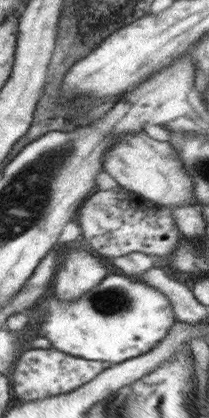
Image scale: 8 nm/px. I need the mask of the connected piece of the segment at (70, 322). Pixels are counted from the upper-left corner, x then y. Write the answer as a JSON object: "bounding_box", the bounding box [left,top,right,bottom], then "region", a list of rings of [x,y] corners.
{"bounding_box":[38,274,177,363],"region":[[[108,274],[105,279],[79,299],[63,302],[53,295],[53,289],[38,303],[45,311],[46,317],[39,323],[39,336],[46,337],[53,349],[67,353],[72,357],[81,357],[90,361],[109,363],[122,363],[132,358],[143,356],[151,352],[159,342],[166,337],[177,322],[169,299],[154,287],[147,287],[145,283],[139,283],[137,279],[129,279],[123,275]]]}

